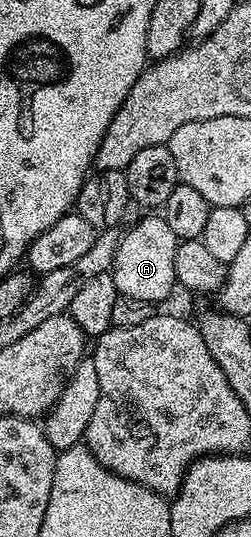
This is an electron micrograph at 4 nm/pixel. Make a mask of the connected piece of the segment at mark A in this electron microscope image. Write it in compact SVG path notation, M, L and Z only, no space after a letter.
M161 215L142 216L146 217L140 218L130 230L125 230L122 233L122 242L116 251L116 259L112 270L114 282L119 293L132 295L135 299L161 303L161 301L169 299L170 292L176 289L178 285L178 280L176 279L176 251L180 242L176 235L172 235L172 227L168 227L165 217Z

